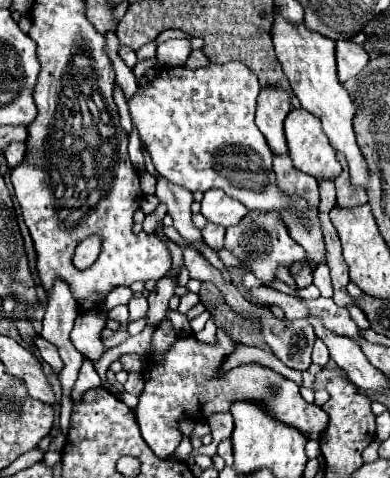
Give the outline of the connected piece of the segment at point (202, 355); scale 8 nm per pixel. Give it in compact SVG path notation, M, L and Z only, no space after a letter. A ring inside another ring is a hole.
M221 329L217 331L215 345L199 343L193 335L179 337L167 351L163 363L157 365L149 361L149 365L143 369L145 389L139 395L139 403L135 407L135 419L141 429L141 437L145 439L145 443L151 447L151 451L157 457L167 459L169 455L173 455L179 441L183 439L177 427L179 419L193 417L197 421L205 421L211 413L229 411L231 403L237 399L261 401L271 417L279 419L281 423L297 427L301 433L309 435L315 441L321 437L321 433L325 431L329 423L329 417L321 407L307 403L293 381L283 379L273 369L257 363L241 365L221 377L219 365L225 359L225 355L229 355L233 349L235 349L235 343Z

